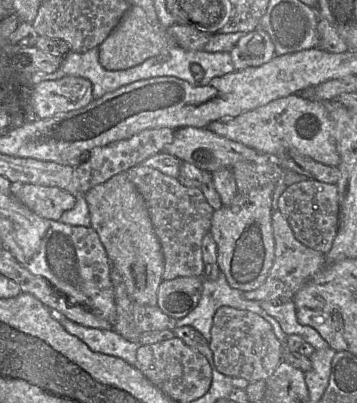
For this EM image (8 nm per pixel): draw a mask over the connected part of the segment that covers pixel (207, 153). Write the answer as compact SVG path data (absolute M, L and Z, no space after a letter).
M186 127L175 131L172 142L167 144L162 151L209 173L222 168L232 168L240 161L264 162L267 159L265 154L240 142L219 136L207 128L196 127Z

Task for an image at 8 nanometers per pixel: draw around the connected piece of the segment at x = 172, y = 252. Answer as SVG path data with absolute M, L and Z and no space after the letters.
M141 164L128 169L126 174L144 198L155 234L161 244L164 257L163 280L176 277L202 278L202 239L210 231L214 209L201 189L186 187L177 178Z

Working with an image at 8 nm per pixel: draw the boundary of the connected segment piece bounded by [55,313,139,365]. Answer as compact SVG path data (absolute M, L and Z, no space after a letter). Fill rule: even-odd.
M55 313L61 326L71 335L83 341L92 351L115 356L134 365L139 343L124 339L114 329L96 329L77 324Z

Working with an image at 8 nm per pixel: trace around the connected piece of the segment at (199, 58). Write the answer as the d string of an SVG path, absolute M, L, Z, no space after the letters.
M177 45L171 46L169 54L176 58L176 54L183 53L182 57L191 59L198 63L204 70L204 76L199 81L200 86L207 85L213 78L223 76L235 71L230 53L228 52L207 52L205 50L185 50Z

